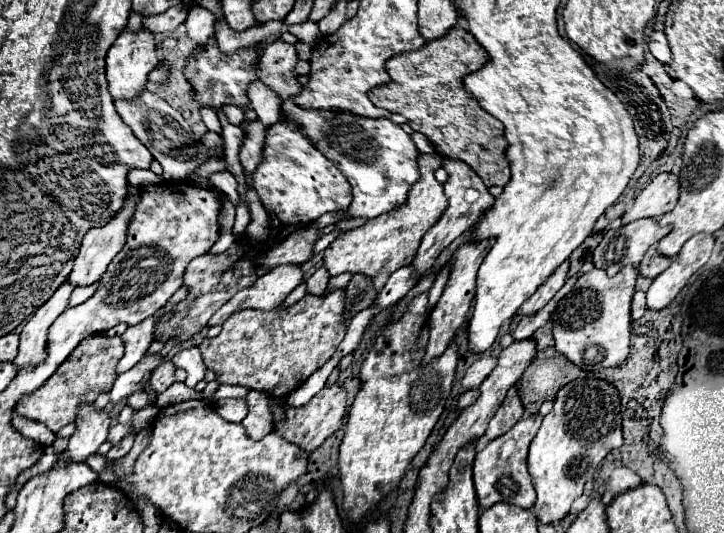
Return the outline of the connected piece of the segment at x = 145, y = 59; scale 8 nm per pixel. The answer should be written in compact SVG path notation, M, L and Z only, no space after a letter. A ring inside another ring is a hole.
M122 30L122 34L116 38L116 42L110 46L106 54L106 80L108 80L108 92L114 100L136 100L138 94L146 88L148 74L156 68L158 56L156 56L156 44L154 36L148 30L130 32Z

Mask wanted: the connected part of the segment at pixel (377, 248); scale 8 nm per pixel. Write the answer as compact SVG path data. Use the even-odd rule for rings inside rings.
M420 154L418 168L420 168L420 180L414 182L414 186L410 188L404 206L380 214L378 218L368 220L358 228L346 230L324 250L324 266L328 268L330 276L342 272L366 274L374 280L376 292L380 292L394 270L412 264L422 236L426 234L426 230L430 230L430 226L438 222L442 212L446 210L446 196L442 184L434 178L434 170L440 168L440 158L434 154Z

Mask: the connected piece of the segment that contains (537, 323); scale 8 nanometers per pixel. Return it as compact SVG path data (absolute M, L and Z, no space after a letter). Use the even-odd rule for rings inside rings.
M572 276L572 278L568 278L566 280L566 284L564 284L564 288L540 310L540 312L536 312L536 314L532 314L532 316L522 316L520 318L520 322L516 324L516 328L514 328L514 340L520 340L520 338L530 338L538 328L542 328L546 322L548 322L548 318L550 318L550 314L552 314L552 310L556 308L556 302L566 294L566 292L570 292L572 290L572 286L574 286L574 282L576 282L576 278Z

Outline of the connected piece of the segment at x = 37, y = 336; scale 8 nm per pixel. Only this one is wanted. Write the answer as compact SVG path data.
M68 280L58 286L58 290L42 304L36 308L36 312L24 322L24 328L20 332L20 348L18 356L14 358L16 366L26 366L26 364L38 364L44 356L44 346L46 346L46 334L50 324L68 308L68 298L74 290L74 284Z

